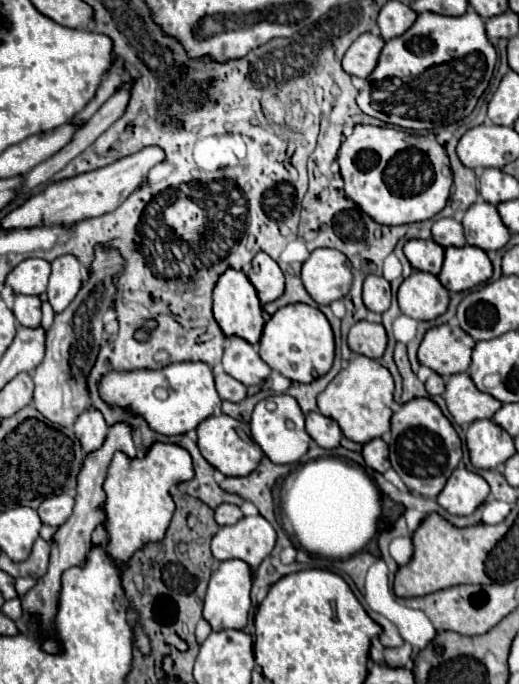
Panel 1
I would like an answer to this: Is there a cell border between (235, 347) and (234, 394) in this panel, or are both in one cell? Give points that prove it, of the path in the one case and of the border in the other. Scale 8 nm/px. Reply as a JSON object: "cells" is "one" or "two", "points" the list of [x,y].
{"cells":"two","points":[[220,370],[228,373],[228,375],[231,375],[232,377],[234,377],[234,379],[240,381],[240,383],[243,383],[247,388]]}

